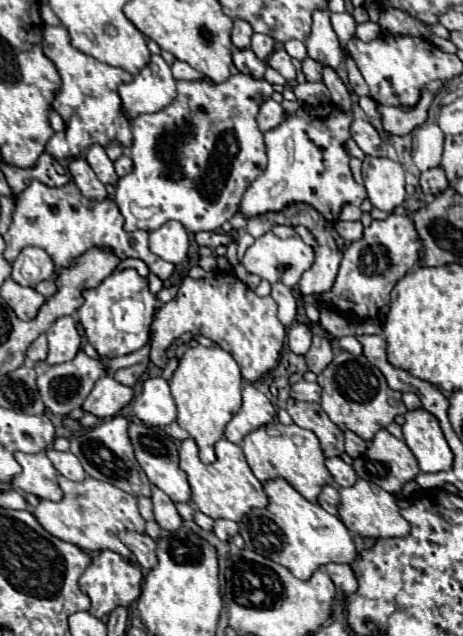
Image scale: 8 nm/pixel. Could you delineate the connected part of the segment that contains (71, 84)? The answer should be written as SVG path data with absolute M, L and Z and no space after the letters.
M44 27L44 41L42 41L44 55L56 65L58 75L62 79L60 93L54 97L52 107L60 113L66 123L66 129L56 132L48 141L45 152L56 159L70 159L84 153L90 145L100 143L102 147L108 141L118 139L124 147L130 147L132 133L130 133L130 119L120 113L120 97L116 87L126 81L128 71L120 67L112 67L108 63L96 61L94 57L78 51L70 43L70 35L64 27Z

